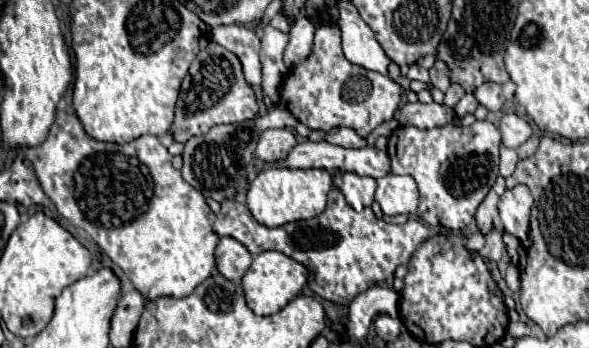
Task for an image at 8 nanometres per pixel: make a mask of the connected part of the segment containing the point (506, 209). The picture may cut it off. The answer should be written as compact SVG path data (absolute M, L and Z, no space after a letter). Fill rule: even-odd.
M516 185L510 191L506 189L506 193L500 197L500 203L498 203L504 231L514 235L520 241L528 239L532 203L534 201L526 185Z

